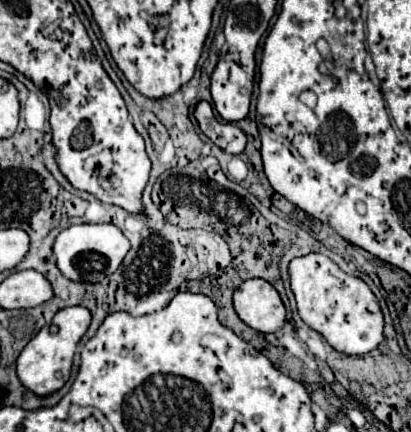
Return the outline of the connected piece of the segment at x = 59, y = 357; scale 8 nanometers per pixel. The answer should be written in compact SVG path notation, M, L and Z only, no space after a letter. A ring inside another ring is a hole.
M76 305L76 307L64 307L62 311L58 311L50 321L50 325L42 327L18 357L16 371L24 387L28 387L36 395L50 395L58 391L70 377L78 341L86 333L88 325L90 325L90 311L86 307Z

